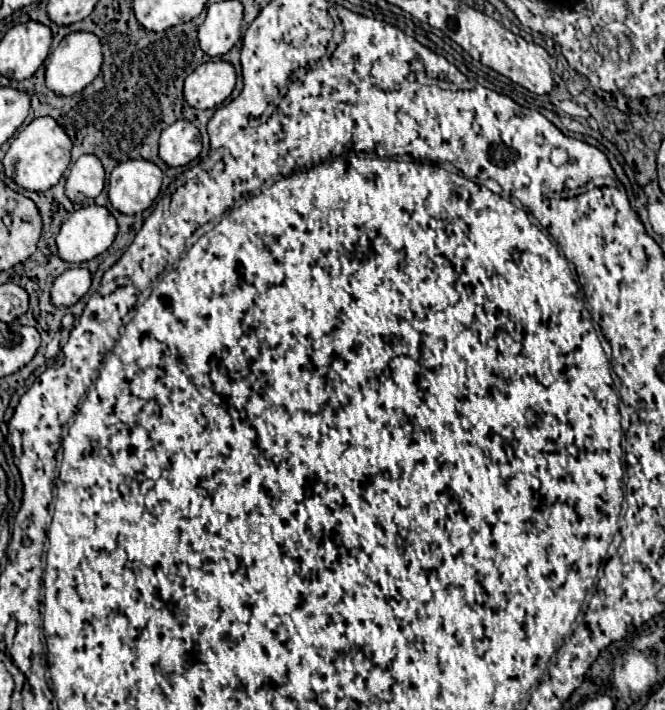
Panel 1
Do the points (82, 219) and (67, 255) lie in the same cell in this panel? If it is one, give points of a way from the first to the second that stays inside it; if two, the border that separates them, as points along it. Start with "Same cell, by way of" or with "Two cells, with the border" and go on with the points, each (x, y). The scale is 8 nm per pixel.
Same cell, by way of (74, 237)

